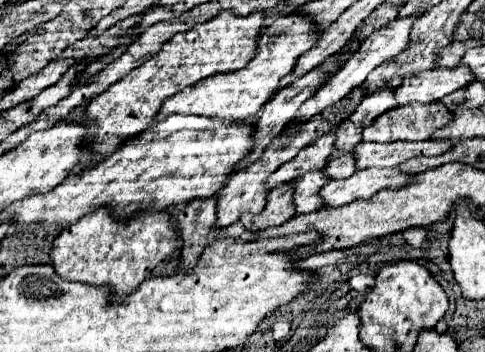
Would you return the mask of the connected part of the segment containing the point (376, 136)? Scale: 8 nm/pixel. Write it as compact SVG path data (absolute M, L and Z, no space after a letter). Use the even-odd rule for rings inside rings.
M406 104L378 116L364 128L364 142L396 142L396 140L426 140L434 130L452 120L452 114L438 104Z

